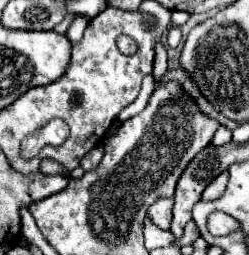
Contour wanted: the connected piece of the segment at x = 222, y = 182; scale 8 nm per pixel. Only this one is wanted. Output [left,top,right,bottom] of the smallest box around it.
[203,179,227,201]

